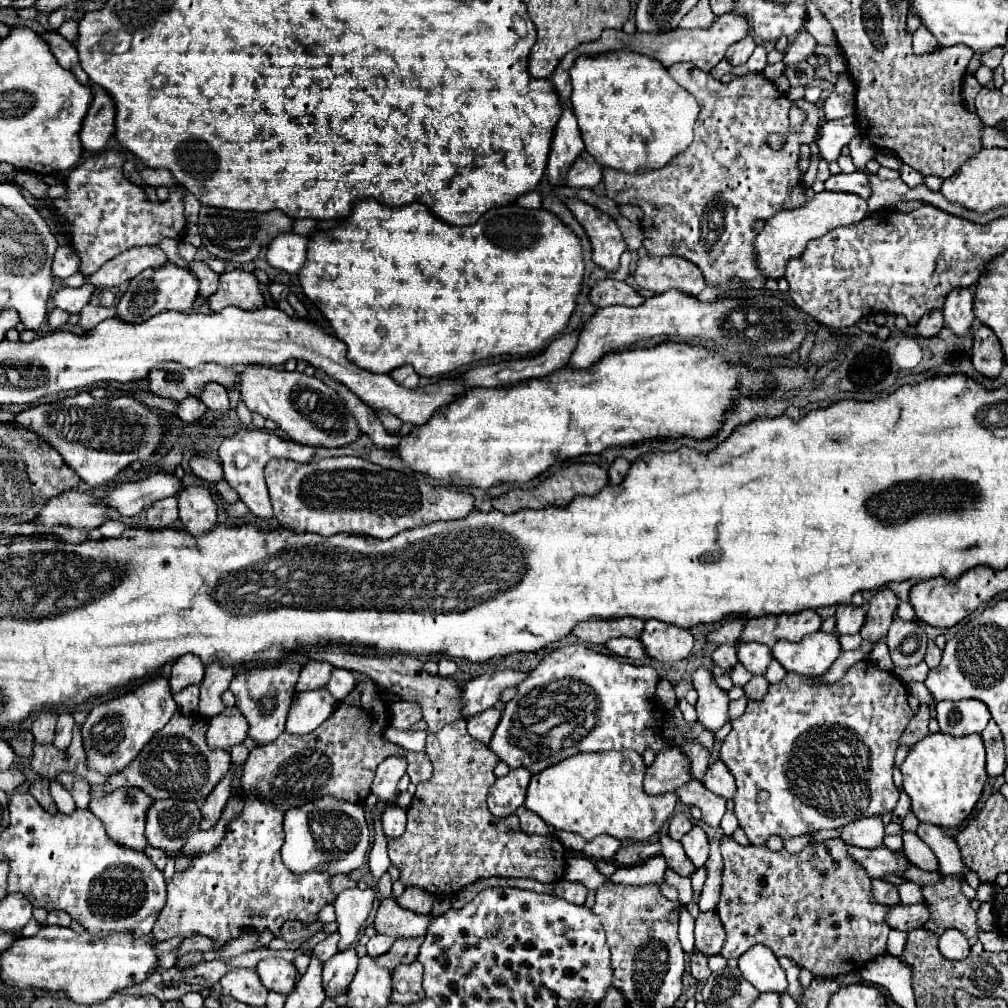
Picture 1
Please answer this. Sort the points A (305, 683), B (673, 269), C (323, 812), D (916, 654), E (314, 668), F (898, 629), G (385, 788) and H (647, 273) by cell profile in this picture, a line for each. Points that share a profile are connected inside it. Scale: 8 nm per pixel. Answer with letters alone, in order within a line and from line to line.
A E
B H
C
D F
G

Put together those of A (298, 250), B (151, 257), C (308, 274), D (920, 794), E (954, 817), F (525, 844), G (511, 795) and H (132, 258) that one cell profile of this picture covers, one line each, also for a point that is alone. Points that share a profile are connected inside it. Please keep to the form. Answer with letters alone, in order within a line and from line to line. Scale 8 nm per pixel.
A
B H
C
D E
F
G

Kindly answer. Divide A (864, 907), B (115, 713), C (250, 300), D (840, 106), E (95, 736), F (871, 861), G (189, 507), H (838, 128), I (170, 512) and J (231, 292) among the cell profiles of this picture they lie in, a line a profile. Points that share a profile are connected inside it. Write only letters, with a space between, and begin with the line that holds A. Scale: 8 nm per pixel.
A
B E
C J
D
F
G
H
I

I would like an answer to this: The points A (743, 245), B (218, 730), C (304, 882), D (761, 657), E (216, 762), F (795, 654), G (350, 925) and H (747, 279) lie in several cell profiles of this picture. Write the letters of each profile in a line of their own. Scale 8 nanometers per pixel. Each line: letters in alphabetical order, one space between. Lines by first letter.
A H
B
C
D
E
F
G

